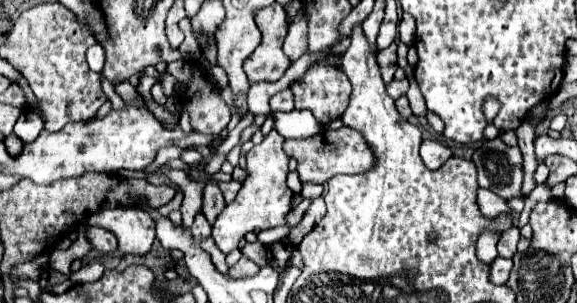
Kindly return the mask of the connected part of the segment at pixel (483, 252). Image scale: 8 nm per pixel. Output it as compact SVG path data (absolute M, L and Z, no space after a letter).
M482 232L480 234L478 244L476 244L476 254L482 262L492 264L496 260L496 256L498 256L496 242L498 242L498 234L494 234L494 232Z

